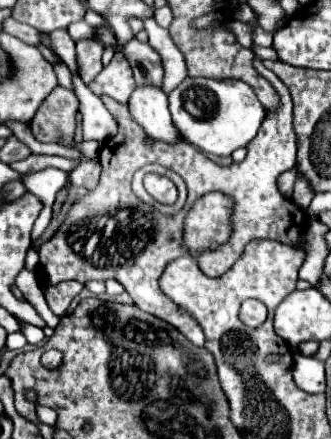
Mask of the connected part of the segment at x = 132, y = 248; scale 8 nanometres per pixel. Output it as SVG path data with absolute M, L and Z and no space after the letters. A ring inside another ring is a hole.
M255 58L255 68L259 70L261 76L265 76L273 84L273 88L281 96L281 106L277 112L267 114L267 118L261 124L261 130L249 142L249 152L245 160L229 166L219 166L211 162L205 154L201 154L197 148L193 148L185 140L175 144L153 140L153 144L147 144L149 136L133 120L133 116L129 114L129 106L109 96L101 98L109 108L109 112L119 122L119 131L117 136L113 136L107 145L104 143L100 149L101 184L89 194L79 196L73 202L65 222L53 234L53 238L39 246L37 272L41 278L41 286L57 286L59 282L65 282L65 280L77 280L85 284L89 280L113 278L119 284L123 284L123 288L129 292L133 302L143 312L163 318L165 322L181 330L195 346L203 346L205 336L199 322L193 320L193 316L185 312L181 306L177 306L173 300L169 300L159 288L159 278L165 266L183 254L181 250L183 220L189 208L193 206L193 202L199 196L207 192L217 192L217 190L235 198L230 220L232 234L229 241L215 252L205 252L197 258L199 268L209 278L217 278L228 271L240 258L245 246L251 240L265 238L265 240L277 240L287 246L295 246L295 248L303 246L301 234L305 232L303 226L307 222L307 216L297 204L281 196L275 184L279 174L295 166L297 146L295 146L295 132L291 126L291 96L289 96L289 90L281 84L281 80L271 70L261 66L259 58ZM151 162L171 168L187 184L187 192L189 192L187 202L173 216L163 216L161 212L147 208L147 204L137 200L137 196L131 190L131 176L135 174L135 170Z

